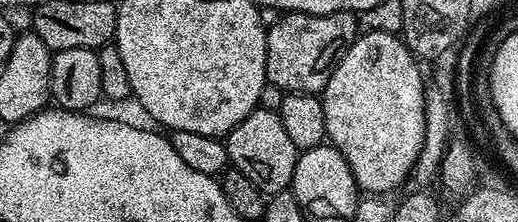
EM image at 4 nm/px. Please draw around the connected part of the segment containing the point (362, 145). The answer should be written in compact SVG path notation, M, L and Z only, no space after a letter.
M381 32L357 35L348 53L336 64L324 87L322 99L326 114L326 140L346 158L356 179L357 189L368 194L392 194L404 179L413 175L413 168L423 148L425 77L420 77L417 57L400 36Z

